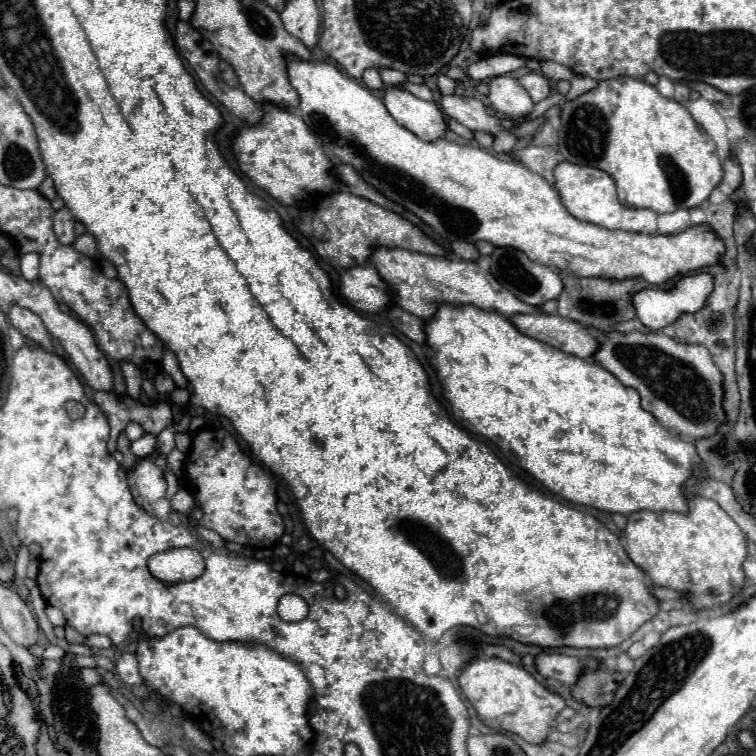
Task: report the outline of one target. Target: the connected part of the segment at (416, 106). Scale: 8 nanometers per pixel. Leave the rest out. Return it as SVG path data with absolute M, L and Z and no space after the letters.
M386 86L382 102L388 108L390 116L400 126L414 132L418 138L430 142L444 136L446 122L434 102L420 100L400 86Z

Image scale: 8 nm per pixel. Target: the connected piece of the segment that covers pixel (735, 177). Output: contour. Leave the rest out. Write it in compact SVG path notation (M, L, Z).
M728 156L726 160L724 160L724 178L722 178L722 182L718 184L718 188L726 194L726 196L730 196L732 192L736 192L736 188L740 188L742 186L742 170L740 170L740 164L732 158L732 156Z

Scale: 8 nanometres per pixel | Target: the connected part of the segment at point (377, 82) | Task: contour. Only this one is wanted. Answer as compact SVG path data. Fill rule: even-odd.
M368 68L368 70L362 74L362 82L364 82L370 90L380 90L380 88L384 86L376 68Z

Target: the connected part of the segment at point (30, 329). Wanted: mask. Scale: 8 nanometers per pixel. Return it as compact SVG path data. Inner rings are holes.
M12 304L12 308L8 308L8 318L12 322L12 326L16 326L26 338L38 342L40 346L44 346L48 352L52 352L52 338L46 332L42 320L30 312L28 308L20 308L18 304Z

